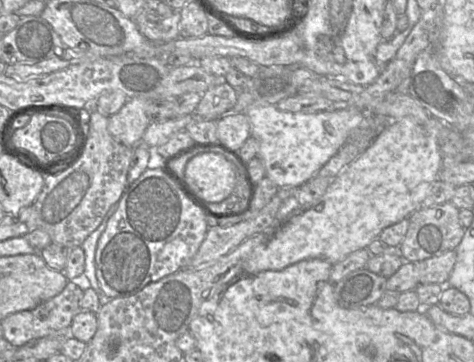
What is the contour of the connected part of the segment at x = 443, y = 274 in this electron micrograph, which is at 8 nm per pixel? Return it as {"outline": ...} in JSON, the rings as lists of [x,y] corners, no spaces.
{"outline":[[[455,250],[420,262],[414,262],[419,284],[447,285],[447,280],[456,263]]]}

